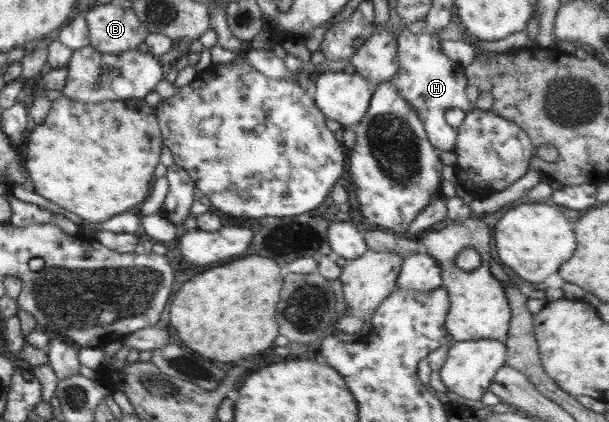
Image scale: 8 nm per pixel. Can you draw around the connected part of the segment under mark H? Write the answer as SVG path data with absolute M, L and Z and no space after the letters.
M403 27L398 37L397 59L399 70L391 83L397 92L415 109L420 123L424 126L431 145L441 151L454 151L457 141L457 128L451 127L445 120L445 113L451 109L461 109L465 113L473 105L468 99L467 77L464 68L445 55L439 38L431 34L413 34Z

